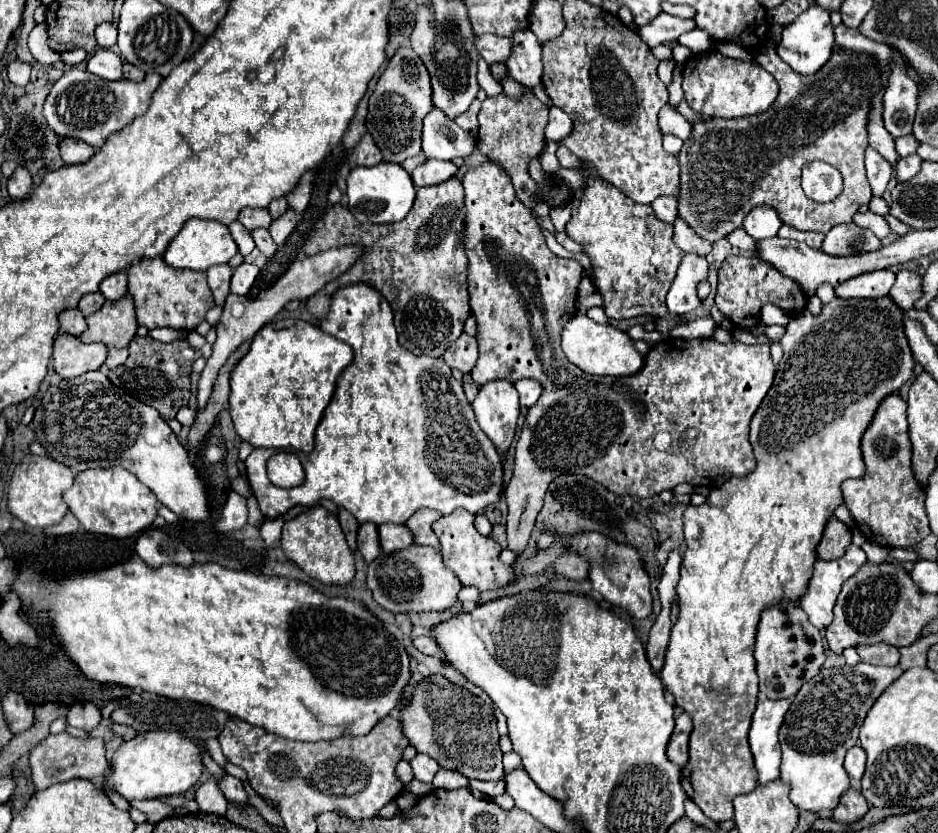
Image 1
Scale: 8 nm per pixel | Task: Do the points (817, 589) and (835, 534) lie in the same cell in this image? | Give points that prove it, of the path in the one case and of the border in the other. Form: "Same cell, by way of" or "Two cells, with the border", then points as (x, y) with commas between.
Two cells, with the border (817, 560), (837, 560), (845, 554), (846, 548), (848, 548), (848, 546), (850, 546), (851, 543)

